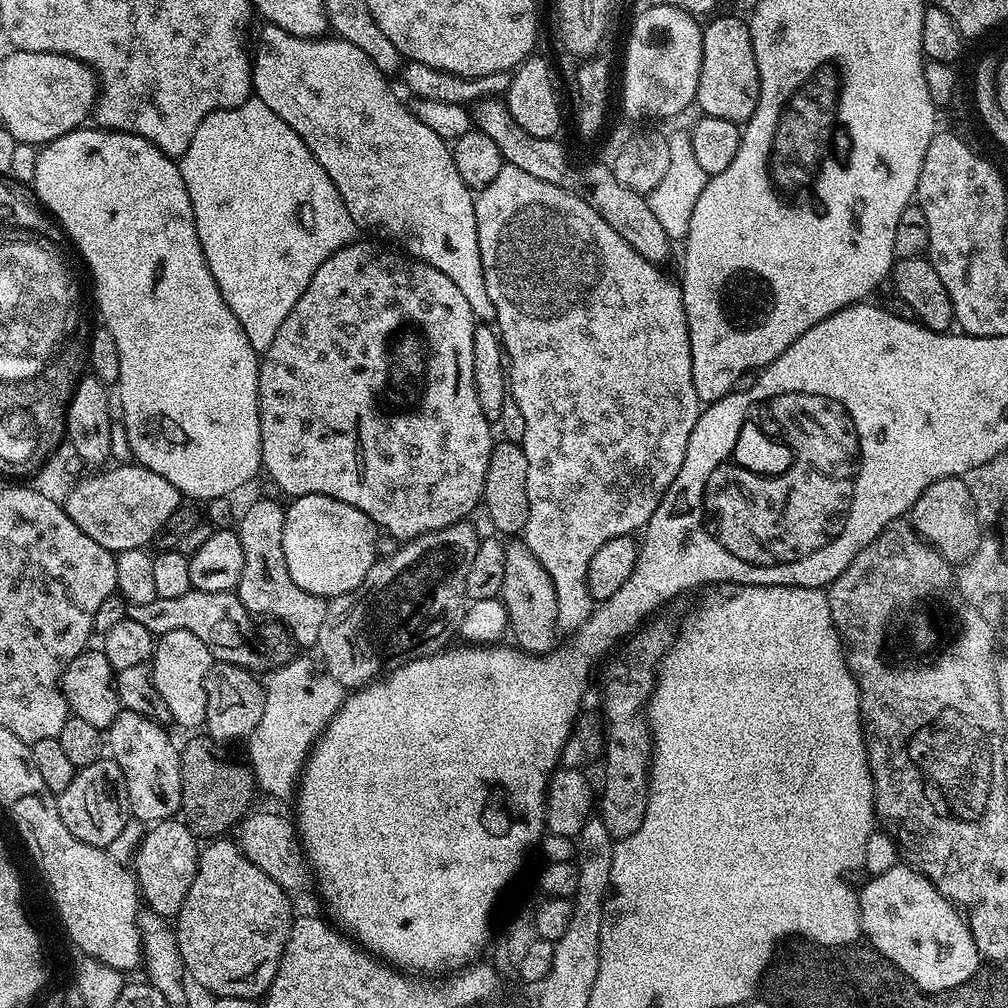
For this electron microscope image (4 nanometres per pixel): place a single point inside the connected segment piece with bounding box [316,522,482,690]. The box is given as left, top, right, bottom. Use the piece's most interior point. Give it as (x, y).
(418, 595)

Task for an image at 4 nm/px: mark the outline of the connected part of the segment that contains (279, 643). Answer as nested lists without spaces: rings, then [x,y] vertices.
[[[195,590],[181,594],[179,598],[156,598],[154,602],[146,602],[146,606],[136,608],[134,619],[142,622],[146,630],[150,630],[153,637],[159,638],[170,634],[170,630],[190,630],[199,640],[206,642],[213,661],[226,664],[237,664],[249,668],[251,672],[265,674],[273,668],[280,668],[290,663],[294,657],[294,641],[288,634],[287,627],[280,622],[264,622],[259,624],[257,617],[242,606],[239,596],[235,591],[230,592],[197,592]]]

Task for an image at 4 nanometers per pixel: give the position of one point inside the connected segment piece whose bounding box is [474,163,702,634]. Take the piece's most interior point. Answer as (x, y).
(596, 338)

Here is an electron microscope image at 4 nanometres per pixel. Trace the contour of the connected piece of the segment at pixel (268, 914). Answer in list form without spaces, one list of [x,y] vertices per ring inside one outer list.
[[[216,838],[201,847],[198,870],[194,874],[190,894],[186,894],[186,902],[182,902],[182,910],[174,918],[174,931],[185,973],[191,979],[193,976],[216,998],[229,996],[255,1000],[267,993],[276,977],[292,929],[293,897],[278,886],[270,874],[262,874],[262,870],[244,856],[235,839],[228,839],[232,838]]]

